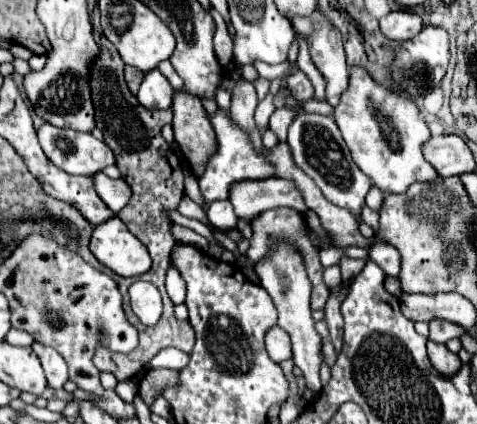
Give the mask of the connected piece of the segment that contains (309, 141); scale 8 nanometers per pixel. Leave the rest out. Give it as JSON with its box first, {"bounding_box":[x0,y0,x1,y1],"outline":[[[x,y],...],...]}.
{"bounding_box":[280,86,372,222],"outline":[[[280,86],[280,94],[284,94],[284,98],[286,98],[284,106],[292,108],[296,112],[294,122],[288,128],[288,146],[290,146],[294,164],[316,182],[316,186],[322,190],[322,194],[328,202],[332,202],[334,206],[350,210],[358,218],[358,222],[362,222],[360,214],[362,214],[362,208],[366,204],[364,198],[366,198],[368,190],[372,188],[372,182],[354,164],[354,160],[350,156],[350,150],[346,148],[334,118],[304,112],[302,104],[292,98],[292,94],[286,86]]]}

